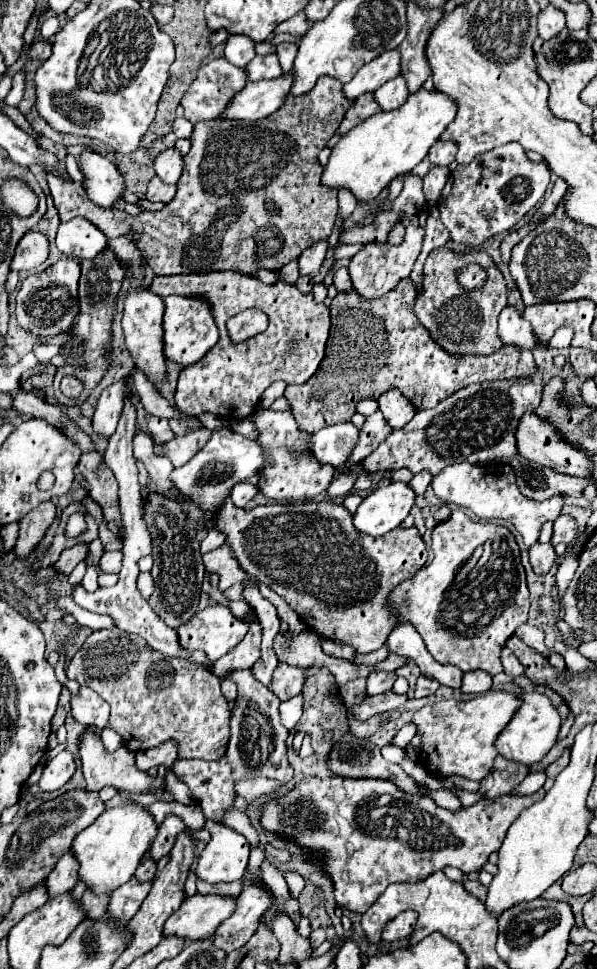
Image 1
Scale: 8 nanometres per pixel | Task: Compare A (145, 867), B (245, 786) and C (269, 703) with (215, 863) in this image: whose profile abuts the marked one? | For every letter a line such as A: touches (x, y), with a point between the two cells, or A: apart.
A: apart
B: apart
C: touches (212, 820)

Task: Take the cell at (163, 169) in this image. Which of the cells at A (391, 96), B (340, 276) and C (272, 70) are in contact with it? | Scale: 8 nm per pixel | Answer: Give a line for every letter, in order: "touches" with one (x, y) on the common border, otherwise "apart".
A: apart
B: apart
C: apart

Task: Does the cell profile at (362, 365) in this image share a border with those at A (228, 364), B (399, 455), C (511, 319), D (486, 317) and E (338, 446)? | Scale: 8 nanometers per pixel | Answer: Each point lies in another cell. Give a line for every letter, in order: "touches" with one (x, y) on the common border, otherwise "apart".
A: touches (323, 355)
B: touches (476, 382)
C: touches (518, 346)
D: touches (438, 343)
E: touches (329, 425)

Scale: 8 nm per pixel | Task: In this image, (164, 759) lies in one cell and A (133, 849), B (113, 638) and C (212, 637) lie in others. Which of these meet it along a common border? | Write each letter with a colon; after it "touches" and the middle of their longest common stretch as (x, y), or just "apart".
A: apart
B: touches (162, 743)
C: apart

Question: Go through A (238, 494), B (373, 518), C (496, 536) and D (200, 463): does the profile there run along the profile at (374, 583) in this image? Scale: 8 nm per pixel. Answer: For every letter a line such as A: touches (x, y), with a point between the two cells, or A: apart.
A: touches (235, 505)
B: touches (367, 533)
C: touches (394, 588)
D: touches (220, 512)

